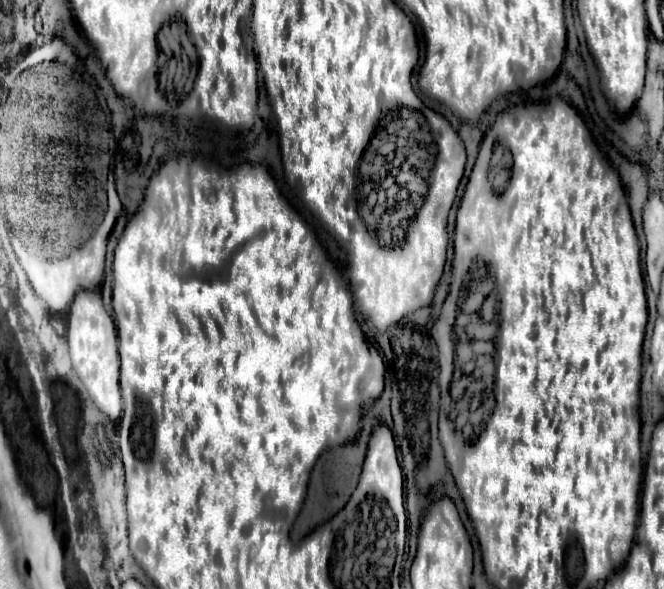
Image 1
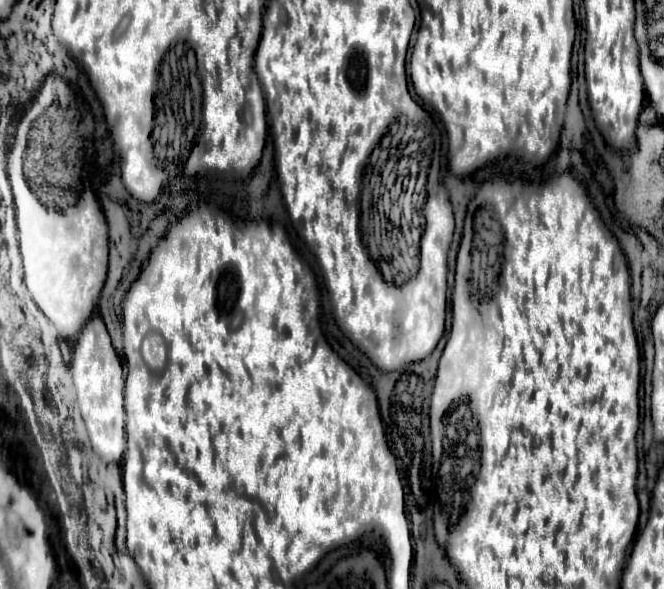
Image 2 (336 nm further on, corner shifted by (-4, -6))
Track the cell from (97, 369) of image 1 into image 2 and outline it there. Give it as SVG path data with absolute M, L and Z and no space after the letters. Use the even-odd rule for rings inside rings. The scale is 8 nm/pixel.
M94 315L84 325L70 361L70 371L78 395L78 405L86 421L90 443L94 453L104 461L120 461L126 449L126 431L124 431L124 371L122 363L114 351L112 339L102 317Z

